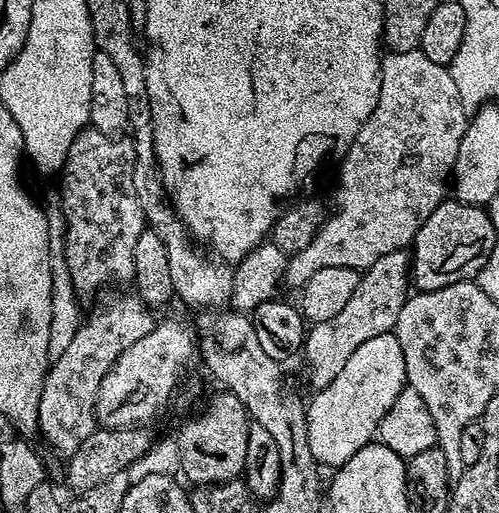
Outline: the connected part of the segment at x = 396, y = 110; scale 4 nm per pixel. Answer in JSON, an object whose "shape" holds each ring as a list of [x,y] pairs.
{"shape":[[[418,49],[414,51],[393,51],[385,54],[380,61],[378,105],[374,105],[374,113],[370,113],[370,117],[362,125],[362,129],[358,129],[358,137],[354,137],[354,141],[348,146],[348,152],[338,163],[340,172],[336,175],[336,192],[332,195],[333,201],[336,202],[336,212],[333,215],[331,212],[325,218],[324,223],[314,237],[314,241],[310,241],[310,245],[306,245],[306,249],[295,252],[289,258],[288,267],[284,271],[287,286],[289,283],[290,286],[296,287],[295,289],[303,288],[304,283],[310,281],[310,277],[314,277],[314,273],[320,272],[321,269],[338,269],[341,267],[342,269],[354,269],[363,273],[367,271],[370,265],[374,265],[374,261],[378,261],[378,257],[386,257],[386,253],[394,253],[407,248],[412,240],[416,238],[420,223],[426,221],[426,217],[430,217],[430,213],[434,213],[434,209],[438,209],[438,205],[449,194],[452,166],[458,157],[458,145],[462,145],[462,133],[466,133],[469,118],[469,112],[462,105],[462,97],[458,97],[458,85],[454,85],[454,77],[448,67],[430,61],[430,57],[426,57]]]}

